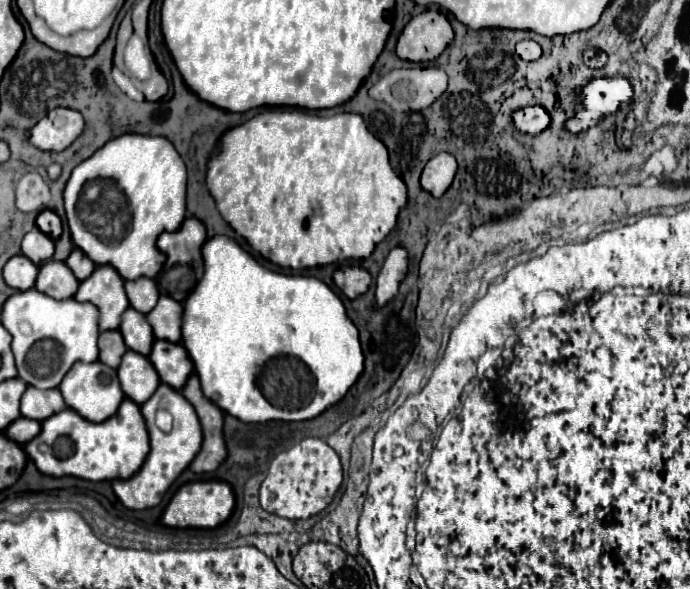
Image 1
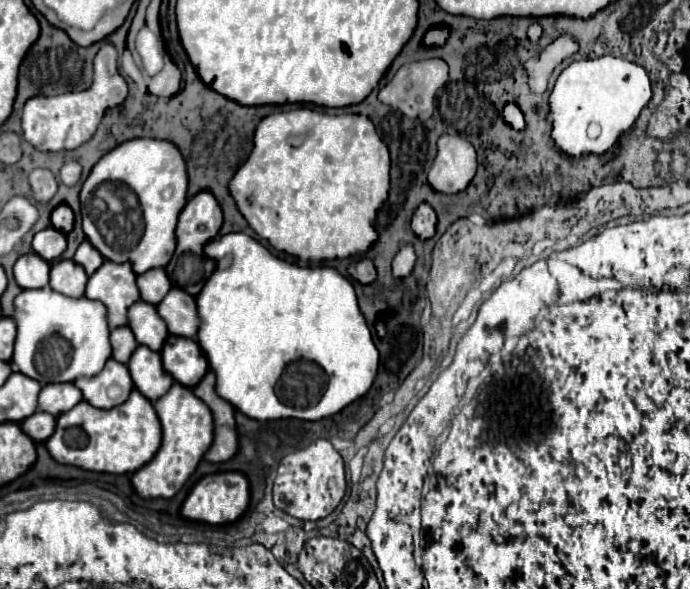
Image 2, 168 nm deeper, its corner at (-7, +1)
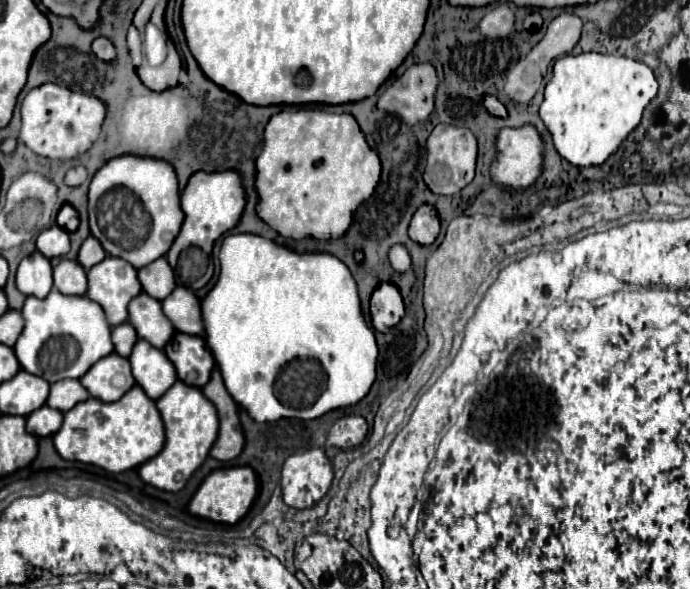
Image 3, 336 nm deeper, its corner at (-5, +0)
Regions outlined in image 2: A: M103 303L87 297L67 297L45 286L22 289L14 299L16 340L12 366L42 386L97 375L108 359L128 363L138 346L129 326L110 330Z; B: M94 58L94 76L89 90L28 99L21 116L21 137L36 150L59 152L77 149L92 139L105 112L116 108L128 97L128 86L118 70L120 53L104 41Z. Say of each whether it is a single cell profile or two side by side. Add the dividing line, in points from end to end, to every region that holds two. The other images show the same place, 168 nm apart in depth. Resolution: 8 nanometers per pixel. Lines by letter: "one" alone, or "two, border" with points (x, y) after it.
A: two, border (110, 330), (109, 344), (112, 357)
B: one

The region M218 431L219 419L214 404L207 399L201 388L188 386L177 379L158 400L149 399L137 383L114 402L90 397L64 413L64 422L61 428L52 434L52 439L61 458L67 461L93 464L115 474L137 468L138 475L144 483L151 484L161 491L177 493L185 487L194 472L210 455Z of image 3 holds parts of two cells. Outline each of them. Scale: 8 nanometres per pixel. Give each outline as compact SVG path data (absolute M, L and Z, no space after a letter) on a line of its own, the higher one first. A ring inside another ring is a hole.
M178 379L155 404L163 419L166 441L161 452L138 466L138 475L144 483L161 491L177 493L210 455L219 431L218 413L201 388L188 386Z
M137 383L114 402L90 397L64 413L61 428L52 434L53 445L61 458L93 464L109 473L138 468L161 452L166 441L163 419L155 401Z

